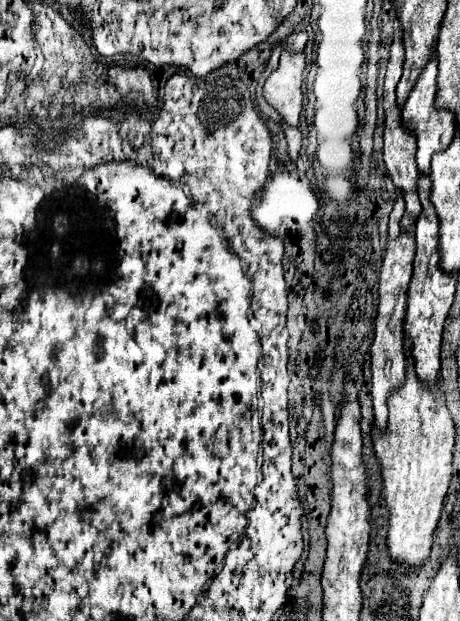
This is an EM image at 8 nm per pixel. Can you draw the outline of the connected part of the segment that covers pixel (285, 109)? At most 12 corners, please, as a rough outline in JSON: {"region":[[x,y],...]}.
{"region":[[283,52],[265,100],[299,124],[305,56]]}

